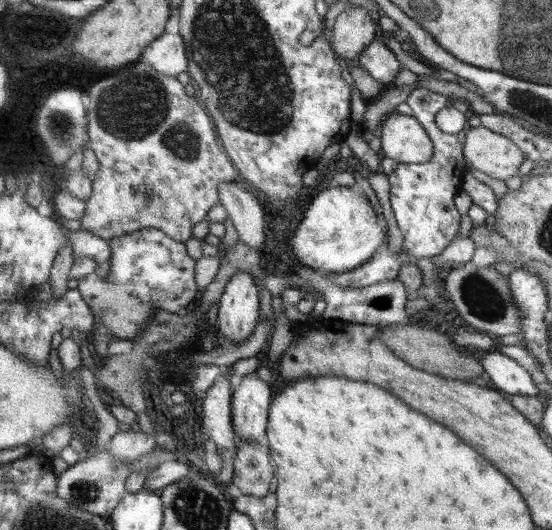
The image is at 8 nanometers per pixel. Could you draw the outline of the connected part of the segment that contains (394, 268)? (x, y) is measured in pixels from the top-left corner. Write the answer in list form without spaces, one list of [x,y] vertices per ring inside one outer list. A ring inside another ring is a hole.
[[[415,88],[408,95],[406,103],[413,110],[412,117],[420,122],[432,139],[435,152],[431,161],[421,164],[399,163],[397,169],[388,175],[391,214],[393,214],[392,218],[396,219],[395,224],[400,229],[399,232],[403,235],[401,249],[397,255],[394,255],[395,251],[389,252],[361,264],[359,268],[353,268],[353,271],[325,275],[333,285],[343,288],[362,288],[395,279],[399,275],[401,265],[415,264],[421,257],[439,256],[459,233],[459,211],[453,205],[453,197],[459,193],[461,177],[466,175],[467,165],[457,135],[444,133],[436,125],[437,113],[447,108],[449,99],[445,94],[435,93],[430,89]]]

